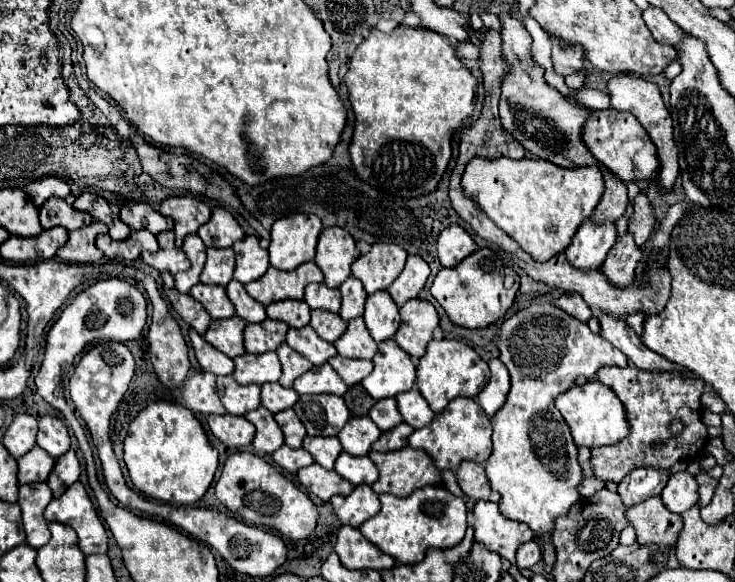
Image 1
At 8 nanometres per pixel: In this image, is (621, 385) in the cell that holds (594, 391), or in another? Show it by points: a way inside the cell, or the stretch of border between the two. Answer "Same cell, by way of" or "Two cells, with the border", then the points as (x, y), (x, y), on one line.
Two cells, with the border (591, 449), (617, 444), (618, 441), (623, 440), (623, 438), (630, 434), (627, 411), (621, 399), (617, 398), (617, 395), (611, 388), (594, 379)

